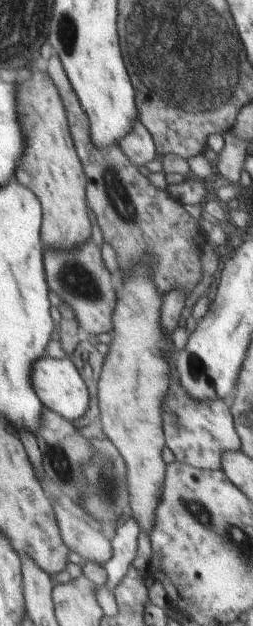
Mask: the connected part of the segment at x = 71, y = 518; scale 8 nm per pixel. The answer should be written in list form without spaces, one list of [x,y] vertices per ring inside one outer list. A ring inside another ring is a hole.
[[[58,501],[53,506],[63,542],[72,550],[72,553],[80,555],[82,559],[96,561],[101,565],[105,563],[112,555],[109,536],[101,531],[96,531],[82,517],[68,511]]]

